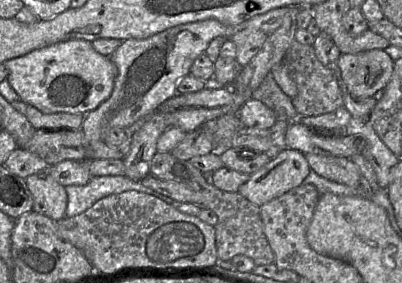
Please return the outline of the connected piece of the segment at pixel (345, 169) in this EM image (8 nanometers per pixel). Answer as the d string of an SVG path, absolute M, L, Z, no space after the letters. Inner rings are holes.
M305 154L310 168L318 175L350 187L358 187L360 173L357 165L347 157Z

